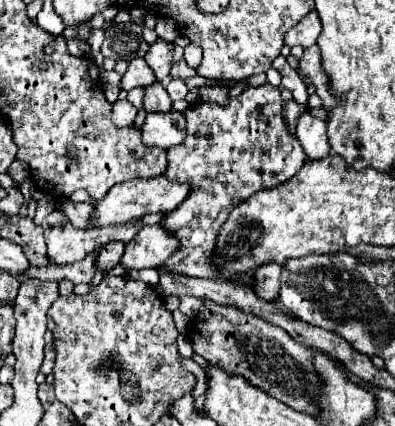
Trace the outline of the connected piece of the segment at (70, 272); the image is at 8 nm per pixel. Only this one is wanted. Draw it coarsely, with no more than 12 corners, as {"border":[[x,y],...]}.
{"border":[[102,247],[69,265],[26,270],[28,278],[88,284]]}

